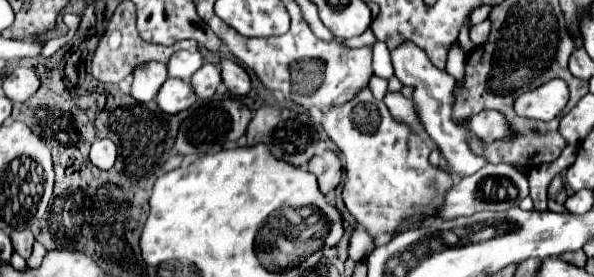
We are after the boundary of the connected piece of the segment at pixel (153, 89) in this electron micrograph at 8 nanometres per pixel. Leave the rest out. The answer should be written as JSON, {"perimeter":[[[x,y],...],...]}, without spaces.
{"perimeter":[[[149,61],[139,65],[133,71],[133,89],[131,95],[137,101],[153,101],[157,97],[157,89],[161,89],[161,85],[167,81],[167,63],[157,63],[157,61]]]}

